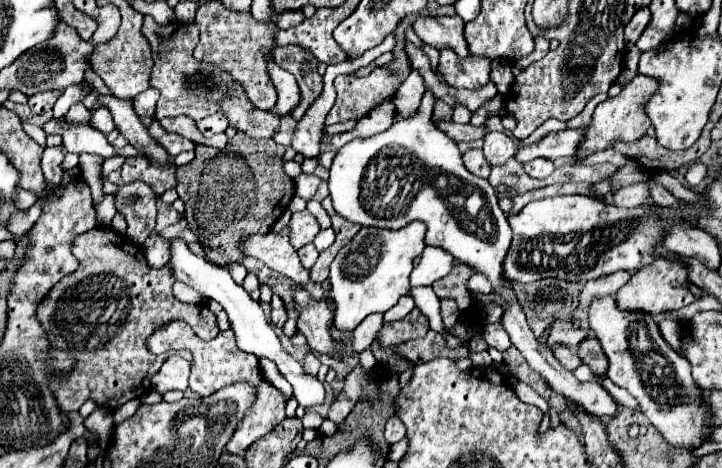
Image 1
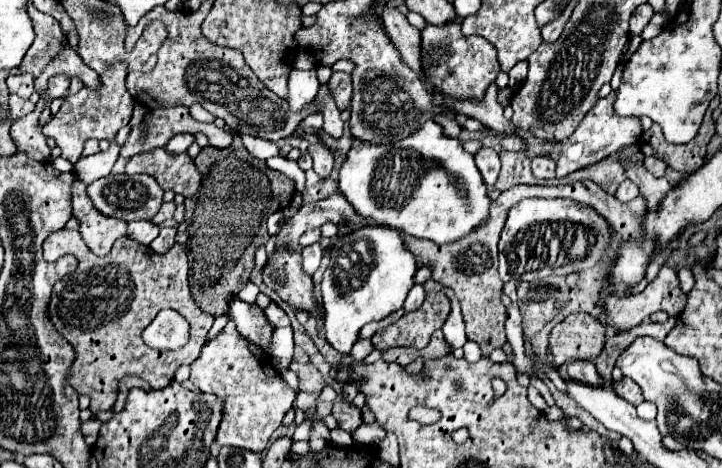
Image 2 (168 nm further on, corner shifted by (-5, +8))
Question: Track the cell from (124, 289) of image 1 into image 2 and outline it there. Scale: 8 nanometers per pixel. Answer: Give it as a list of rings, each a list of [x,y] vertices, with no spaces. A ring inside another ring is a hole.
[[[60,229],[44,241],[44,259],[56,261],[64,253],[76,255],[80,265],[74,275],[66,275],[56,283],[48,315],[60,335],[76,349],[76,365],[70,383],[80,395],[90,397],[92,413],[114,407],[122,377],[136,375],[154,389],[160,389],[172,381],[180,365],[190,365],[200,355],[214,317],[202,311],[194,301],[188,287],[188,257],[182,245],[174,245],[168,253],[158,255],[150,247],[124,235],[114,243],[108,255],[98,257],[88,249],[80,231]],[[166,307],[182,313],[192,329],[184,347],[160,353],[146,347],[140,333],[156,317],[156,311]]]

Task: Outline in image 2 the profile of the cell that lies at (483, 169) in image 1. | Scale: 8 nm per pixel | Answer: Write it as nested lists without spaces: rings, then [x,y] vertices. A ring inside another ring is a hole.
[[[482,147],[474,155],[474,159],[476,159],[476,165],[478,165],[478,169],[480,169],[480,173],[482,173],[488,189],[492,189],[494,183],[496,183],[496,179],[498,179],[498,173],[500,173],[500,157],[498,157],[498,153],[494,149]]]

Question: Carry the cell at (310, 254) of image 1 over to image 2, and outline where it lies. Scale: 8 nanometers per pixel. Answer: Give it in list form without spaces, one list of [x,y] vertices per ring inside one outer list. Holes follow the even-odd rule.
[[[314,243],[314,245],[308,245],[308,247],[302,249],[302,257],[304,257],[304,273],[312,275],[318,269],[318,265],[320,265],[323,250],[320,249],[318,243]]]

